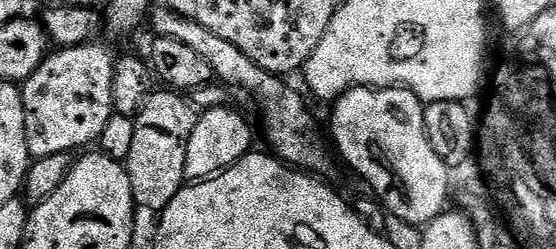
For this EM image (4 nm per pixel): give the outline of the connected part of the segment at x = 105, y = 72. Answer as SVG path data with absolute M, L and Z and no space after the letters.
M91 40L82 46L63 46L47 53L40 68L36 68L36 72L32 72L32 76L21 83L24 124L31 159L51 158L57 154L70 154L74 150L82 152L97 143L100 132L104 132L104 124L108 124L114 113L112 80L115 61L116 54L108 47L101 46L98 40Z

